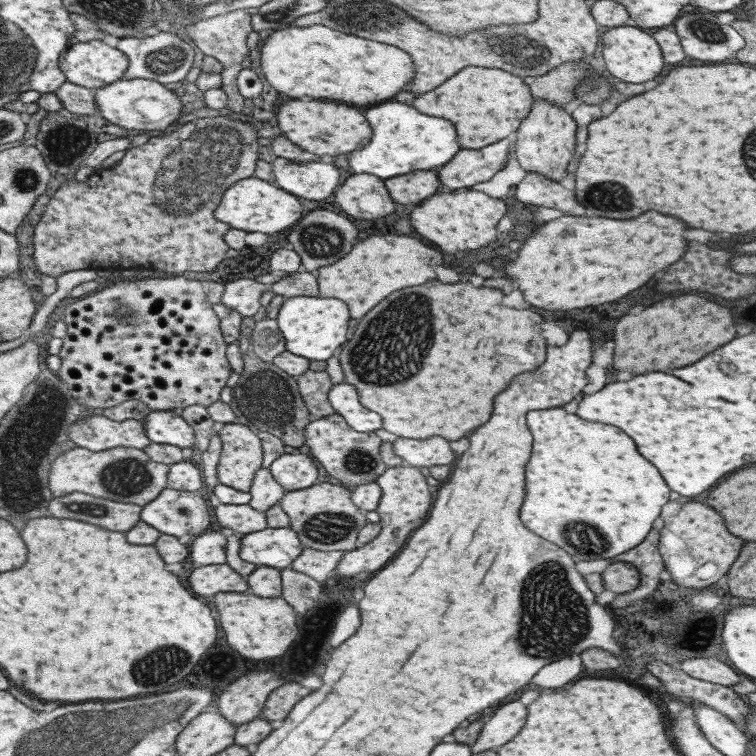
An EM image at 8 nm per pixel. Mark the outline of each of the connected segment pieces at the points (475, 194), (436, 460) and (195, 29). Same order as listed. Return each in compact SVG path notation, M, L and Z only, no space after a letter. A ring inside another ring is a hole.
M456 189L437 192L417 203L411 212L411 226L427 240L437 244L443 252L463 252L488 246L496 238L495 225L504 215L506 208L502 199L492 198L477 190Z
M431 436L425 440L409 440L399 438L391 444L393 452L401 458L402 463L407 466L441 466L449 464L453 460L453 452L449 448L449 442Z
M235 9L211 18L196 20L193 24L183 27L193 44L195 44L205 56L212 56L217 62L221 63L221 68L223 68L220 73L221 88L228 98L226 107L235 113L242 112L244 98L238 93L235 78L241 70L243 58L249 53L245 45L245 40L247 34L252 31L251 15L249 15L245 9Z

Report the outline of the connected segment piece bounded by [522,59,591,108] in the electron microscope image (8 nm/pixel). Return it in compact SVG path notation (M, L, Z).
M584 59L573 60L547 70L543 76L523 77L522 80L527 84L533 101L545 99L557 107L565 108L575 99L573 89L587 75L589 67L591 65L584 63Z

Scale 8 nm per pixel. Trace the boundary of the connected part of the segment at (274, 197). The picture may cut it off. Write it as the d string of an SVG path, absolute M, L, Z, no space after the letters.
M251 176L235 182L222 195L217 208L213 210L213 216L219 222L229 225L230 228L245 232L273 234L273 232L293 226L305 214L305 210L299 202L303 201L278 187L273 187L271 184Z

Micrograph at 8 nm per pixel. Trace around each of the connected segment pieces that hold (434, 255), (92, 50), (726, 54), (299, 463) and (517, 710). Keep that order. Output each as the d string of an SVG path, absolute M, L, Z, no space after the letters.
M371 236L355 244L343 258L335 264L319 268L317 276L317 294L321 298L339 298L347 304L351 318L361 318L369 312L379 300L387 294L405 288L417 286L435 278L433 268L443 264L441 254L423 246L419 240L409 236Z
M101 39L69 44L58 58L67 81L91 90L121 79L127 65L127 57Z
M681 13L670 29L678 36L684 54L701 62L727 60L744 45L741 35L730 25L719 23L715 13Z
M283 453L270 464L273 480L285 491L307 488L317 483L317 468L303 453Z
M516 698L495 707L493 715L483 723L475 742L469 746L472 755L495 750L519 732L519 728L525 724L525 708L517 700Z

